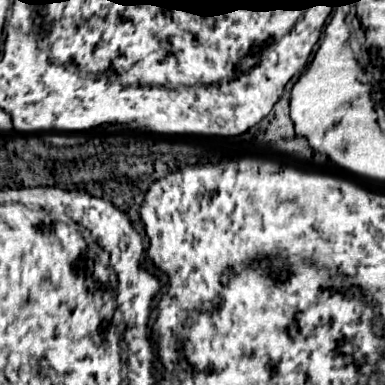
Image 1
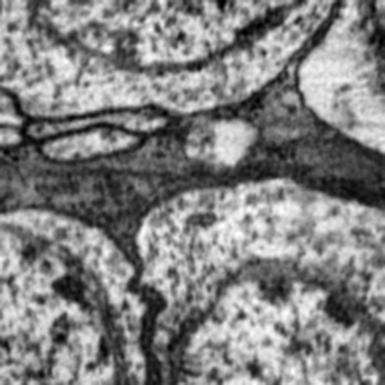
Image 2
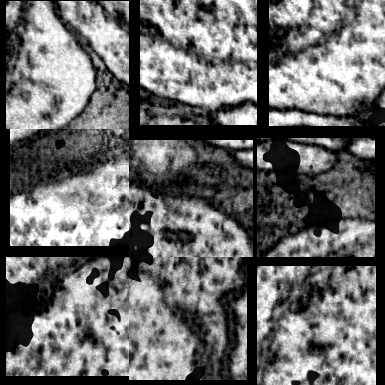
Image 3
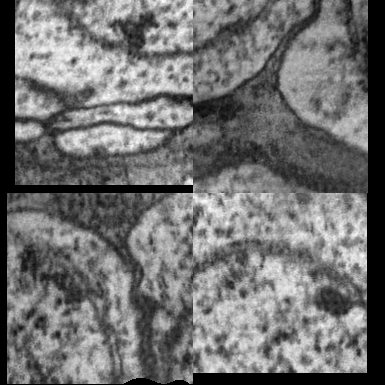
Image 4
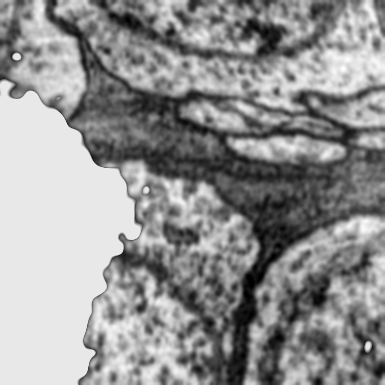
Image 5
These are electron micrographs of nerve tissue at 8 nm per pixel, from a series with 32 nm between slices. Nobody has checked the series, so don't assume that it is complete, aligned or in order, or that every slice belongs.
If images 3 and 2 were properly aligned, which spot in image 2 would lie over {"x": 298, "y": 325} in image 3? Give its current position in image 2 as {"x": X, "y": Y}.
{"x": 78, "y": 316}

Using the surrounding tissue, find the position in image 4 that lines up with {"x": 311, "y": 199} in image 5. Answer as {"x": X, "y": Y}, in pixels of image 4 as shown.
{"x": 82, "y": 197}

